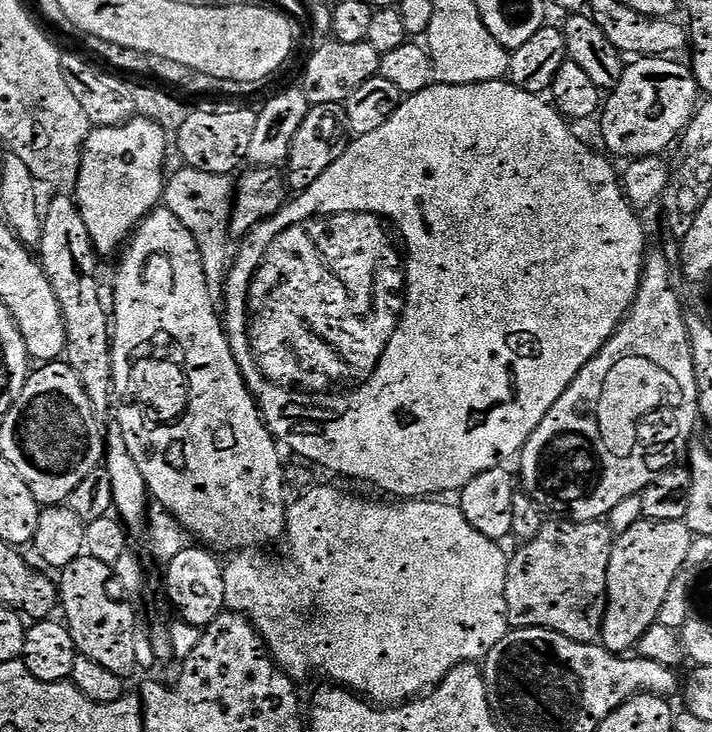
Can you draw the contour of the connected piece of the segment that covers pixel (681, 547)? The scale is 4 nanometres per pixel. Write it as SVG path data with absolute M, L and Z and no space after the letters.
M637 518L624 533L617 535L608 550L608 567L604 569L604 591L608 605L604 608L604 625L598 632L604 635L603 647L617 654L633 649L650 625L657 623L660 607L676 575L685 567L687 548L694 539L684 520L646 520Z

